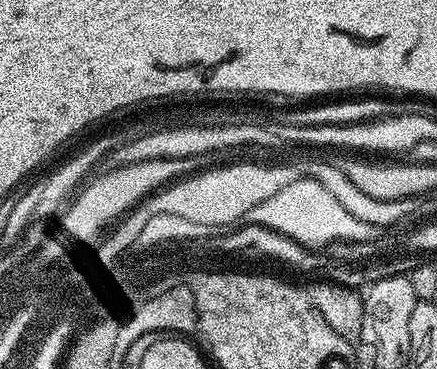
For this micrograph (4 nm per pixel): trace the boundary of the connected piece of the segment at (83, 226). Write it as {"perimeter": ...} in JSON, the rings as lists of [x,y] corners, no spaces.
{"perimeter":[[[197,155],[189,156],[186,159],[159,159],[154,157],[151,160],[143,160],[140,163],[131,163],[123,167],[114,167],[101,173],[94,183],[86,182],[80,188],[77,200],[69,207],[69,212],[65,215],[61,227],[66,236],[74,237],[86,241],[89,235],[110,215],[116,215],[122,207],[131,209],[136,207],[142,200],[153,195],[157,183],[165,183],[165,179],[173,179],[173,175],[185,175],[185,171],[193,171],[197,167]]]}

